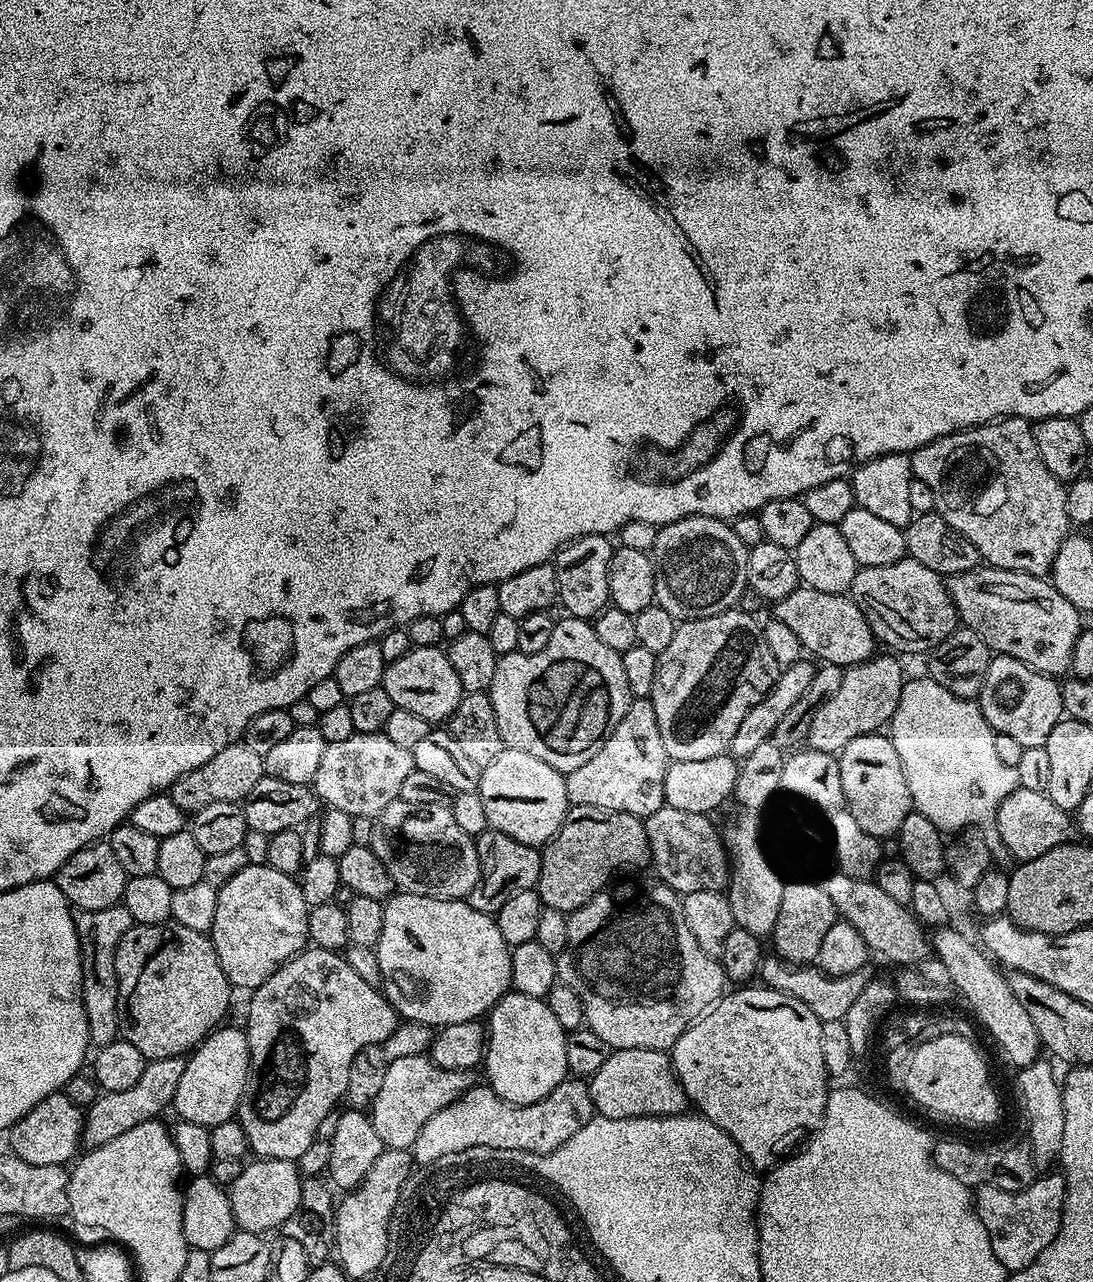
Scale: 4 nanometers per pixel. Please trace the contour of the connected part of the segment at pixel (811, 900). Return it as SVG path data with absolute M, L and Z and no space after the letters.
M796 878L800 880L788 880L782 890L782 900L778 911L777 921L770 933L770 940L776 947L775 955L785 964L793 966L808 966L817 959L822 945L822 938L829 933L838 917L834 902L822 890L818 882L808 878Z

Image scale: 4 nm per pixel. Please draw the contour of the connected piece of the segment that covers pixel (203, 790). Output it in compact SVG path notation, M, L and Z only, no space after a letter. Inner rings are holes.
M237 742L218 750L210 762L202 762L198 770L190 770L172 783L170 794L178 805L178 810L186 814L195 814L210 802L230 802L240 804L254 790L254 786L264 775L264 758L256 751L250 750L243 742Z

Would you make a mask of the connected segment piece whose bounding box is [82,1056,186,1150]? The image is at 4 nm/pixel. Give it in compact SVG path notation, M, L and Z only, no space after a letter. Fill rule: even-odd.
M184 1056L174 1058L158 1058L145 1063L144 1073L129 1089L121 1092L104 1092L97 1095L93 1104L84 1112L84 1134L82 1144L91 1150L110 1142L110 1138L118 1138L118 1134L126 1134L133 1126L147 1120L157 1119L160 1112L169 1111L174 1094L178 1090L178 1082L182 1079L182 1070L186 1070Z

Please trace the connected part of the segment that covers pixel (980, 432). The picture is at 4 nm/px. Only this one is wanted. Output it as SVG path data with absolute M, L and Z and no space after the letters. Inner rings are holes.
M1005 416L990 424L977 424L975 428L946 434L910 455L913 477L926 482L933 491L935 512L946 518L962 538L974 542L985 565L1031 576L1047 577L1051 573L1054 558L1064 539L1070 535L1066 488L1050 474L1050 470L1046 470L1029 421L1020 416Z

